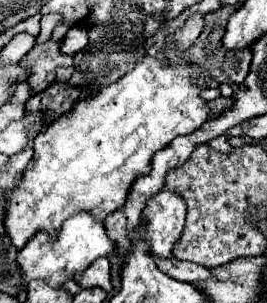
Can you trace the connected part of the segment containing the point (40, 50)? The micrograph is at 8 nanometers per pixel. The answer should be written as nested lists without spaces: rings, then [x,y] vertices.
[[[48,39],[40,45],[34,45],[22,59],[22,65],[32,69],[32,77],[28,79],[28,85],[34,95],[44,91],[48,85],[52,85],[56,81],[56,69],[70,67],[72,57],[62,53],[62,41]]]

